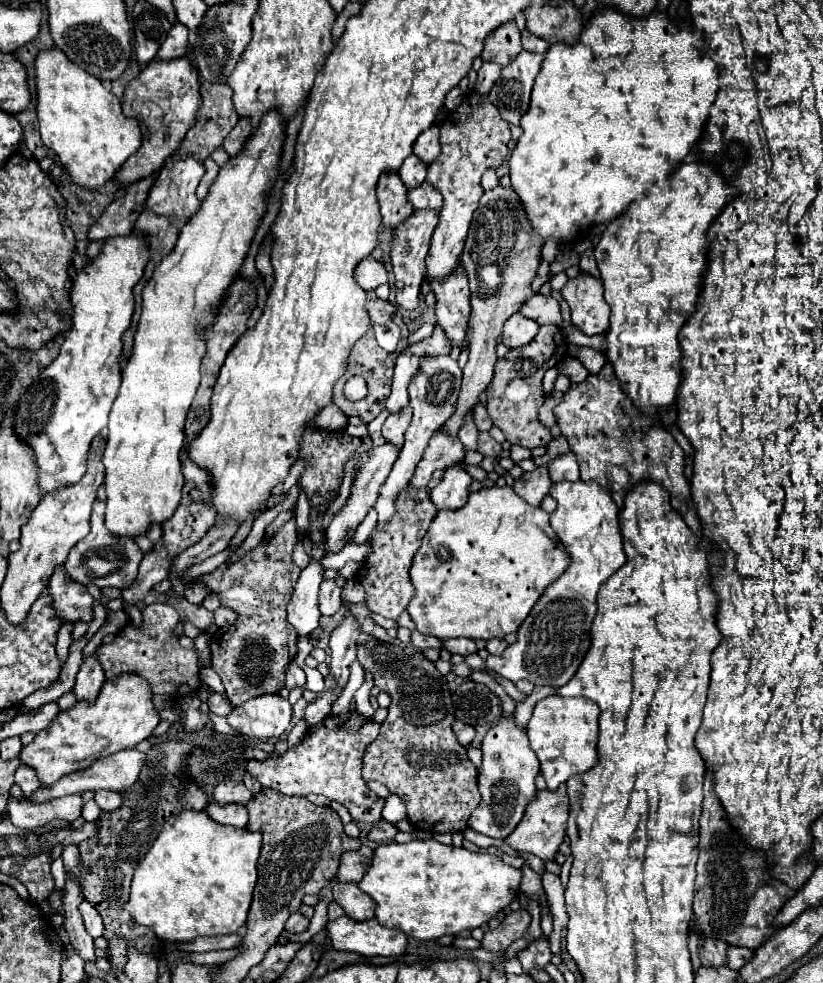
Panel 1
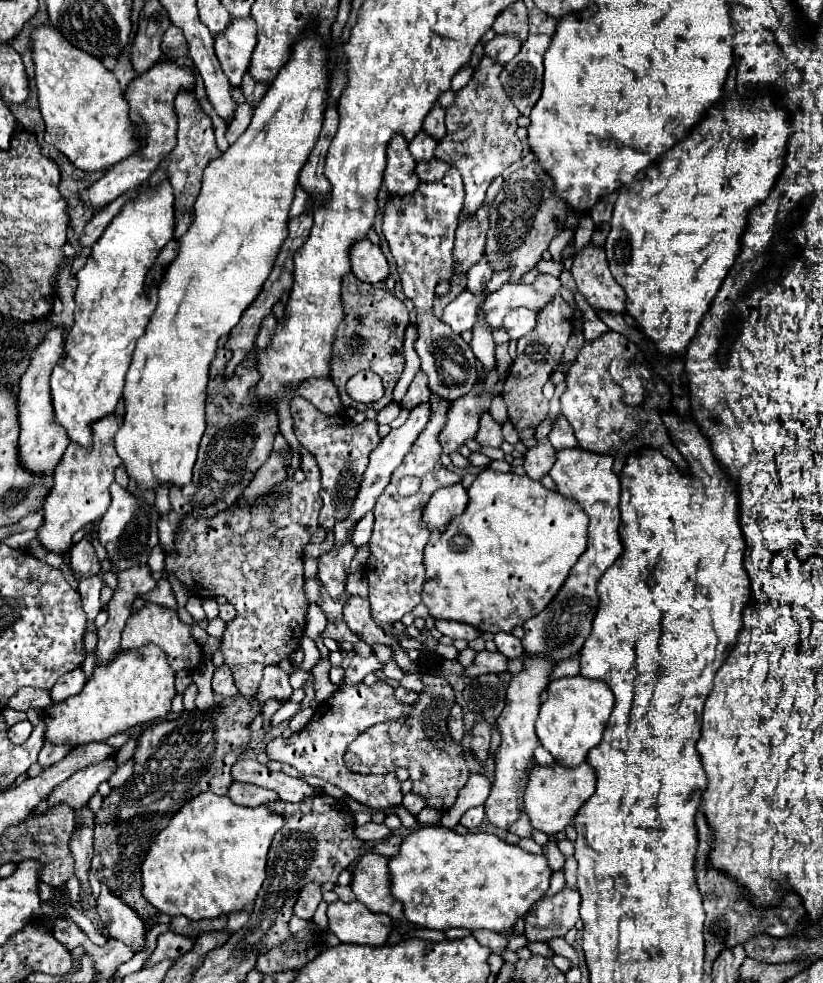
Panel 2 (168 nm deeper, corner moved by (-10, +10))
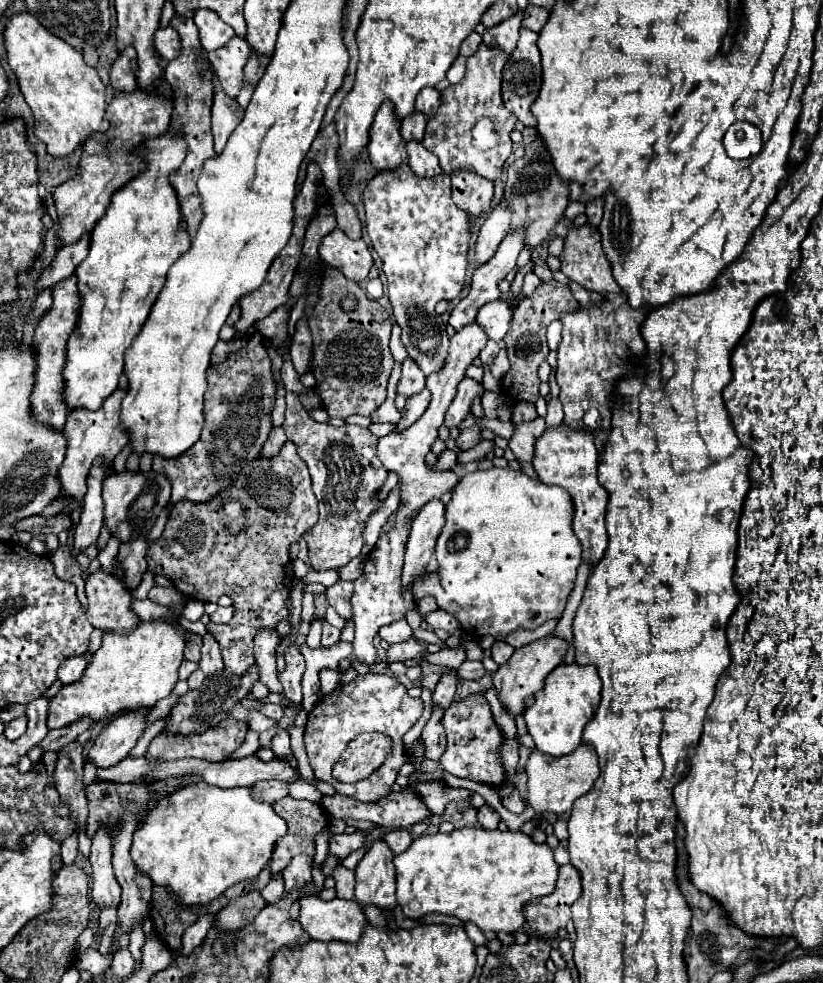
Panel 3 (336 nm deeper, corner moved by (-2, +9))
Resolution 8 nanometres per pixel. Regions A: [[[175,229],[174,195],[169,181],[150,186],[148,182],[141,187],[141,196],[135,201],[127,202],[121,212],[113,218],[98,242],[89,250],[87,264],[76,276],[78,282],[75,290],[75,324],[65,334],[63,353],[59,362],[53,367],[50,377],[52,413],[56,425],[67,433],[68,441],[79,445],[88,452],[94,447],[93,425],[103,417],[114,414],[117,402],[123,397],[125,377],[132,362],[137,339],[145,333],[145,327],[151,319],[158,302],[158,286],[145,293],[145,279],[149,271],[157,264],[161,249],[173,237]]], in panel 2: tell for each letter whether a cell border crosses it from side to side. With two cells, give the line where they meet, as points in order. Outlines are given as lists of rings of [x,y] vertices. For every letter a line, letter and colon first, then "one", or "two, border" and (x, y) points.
A: one

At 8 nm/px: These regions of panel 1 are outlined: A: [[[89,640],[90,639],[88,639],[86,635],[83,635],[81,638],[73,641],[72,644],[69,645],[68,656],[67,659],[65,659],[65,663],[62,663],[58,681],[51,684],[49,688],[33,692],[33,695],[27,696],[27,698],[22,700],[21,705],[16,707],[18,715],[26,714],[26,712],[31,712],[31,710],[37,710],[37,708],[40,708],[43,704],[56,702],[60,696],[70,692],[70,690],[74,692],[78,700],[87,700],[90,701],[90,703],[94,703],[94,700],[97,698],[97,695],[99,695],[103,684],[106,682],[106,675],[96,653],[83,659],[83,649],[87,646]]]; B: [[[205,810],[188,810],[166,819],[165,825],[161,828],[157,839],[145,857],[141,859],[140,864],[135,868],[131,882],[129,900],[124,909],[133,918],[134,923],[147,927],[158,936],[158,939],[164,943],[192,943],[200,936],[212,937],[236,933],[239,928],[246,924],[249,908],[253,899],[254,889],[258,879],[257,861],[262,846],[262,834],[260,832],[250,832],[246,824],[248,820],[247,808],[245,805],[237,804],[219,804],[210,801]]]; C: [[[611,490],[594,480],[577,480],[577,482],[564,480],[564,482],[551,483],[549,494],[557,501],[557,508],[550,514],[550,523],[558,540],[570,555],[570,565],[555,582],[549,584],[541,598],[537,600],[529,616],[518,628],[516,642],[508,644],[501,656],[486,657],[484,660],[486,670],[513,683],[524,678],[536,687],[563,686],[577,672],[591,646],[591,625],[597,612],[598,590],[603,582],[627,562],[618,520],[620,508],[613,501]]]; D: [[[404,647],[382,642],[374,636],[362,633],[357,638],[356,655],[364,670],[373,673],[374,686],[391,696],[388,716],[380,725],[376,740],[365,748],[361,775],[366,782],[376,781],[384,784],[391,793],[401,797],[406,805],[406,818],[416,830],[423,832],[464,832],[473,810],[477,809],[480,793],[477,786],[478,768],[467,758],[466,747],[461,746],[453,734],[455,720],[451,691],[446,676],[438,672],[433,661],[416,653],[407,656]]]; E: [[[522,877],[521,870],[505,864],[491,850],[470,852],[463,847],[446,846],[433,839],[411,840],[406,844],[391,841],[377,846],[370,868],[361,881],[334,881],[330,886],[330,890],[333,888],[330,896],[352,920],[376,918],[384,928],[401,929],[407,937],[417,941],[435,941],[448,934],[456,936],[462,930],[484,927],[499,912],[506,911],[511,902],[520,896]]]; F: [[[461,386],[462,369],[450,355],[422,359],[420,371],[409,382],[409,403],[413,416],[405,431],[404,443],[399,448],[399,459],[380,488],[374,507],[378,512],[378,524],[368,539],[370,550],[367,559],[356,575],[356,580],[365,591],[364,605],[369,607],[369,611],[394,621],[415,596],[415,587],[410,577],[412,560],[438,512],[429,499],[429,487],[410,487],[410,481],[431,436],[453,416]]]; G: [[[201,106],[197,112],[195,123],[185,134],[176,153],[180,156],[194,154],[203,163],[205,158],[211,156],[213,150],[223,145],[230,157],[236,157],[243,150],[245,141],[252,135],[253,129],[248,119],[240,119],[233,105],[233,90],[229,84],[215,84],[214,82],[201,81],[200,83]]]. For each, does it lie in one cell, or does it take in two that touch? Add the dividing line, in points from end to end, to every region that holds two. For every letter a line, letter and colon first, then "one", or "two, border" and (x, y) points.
A: two, border (84, 659), (75, 676), (72, 689)
B: two, border (204, 811), (220, 823), (244, 828)
C: one
D: one
E: two, border (358, 883), (375, 904), (374, 915), (376, 917)
F: two, border (409, 484), (394, 499), (394, 512), (383, 525), (377, 526)
G: two, border (240, 119), (223, 139), (223, 144)

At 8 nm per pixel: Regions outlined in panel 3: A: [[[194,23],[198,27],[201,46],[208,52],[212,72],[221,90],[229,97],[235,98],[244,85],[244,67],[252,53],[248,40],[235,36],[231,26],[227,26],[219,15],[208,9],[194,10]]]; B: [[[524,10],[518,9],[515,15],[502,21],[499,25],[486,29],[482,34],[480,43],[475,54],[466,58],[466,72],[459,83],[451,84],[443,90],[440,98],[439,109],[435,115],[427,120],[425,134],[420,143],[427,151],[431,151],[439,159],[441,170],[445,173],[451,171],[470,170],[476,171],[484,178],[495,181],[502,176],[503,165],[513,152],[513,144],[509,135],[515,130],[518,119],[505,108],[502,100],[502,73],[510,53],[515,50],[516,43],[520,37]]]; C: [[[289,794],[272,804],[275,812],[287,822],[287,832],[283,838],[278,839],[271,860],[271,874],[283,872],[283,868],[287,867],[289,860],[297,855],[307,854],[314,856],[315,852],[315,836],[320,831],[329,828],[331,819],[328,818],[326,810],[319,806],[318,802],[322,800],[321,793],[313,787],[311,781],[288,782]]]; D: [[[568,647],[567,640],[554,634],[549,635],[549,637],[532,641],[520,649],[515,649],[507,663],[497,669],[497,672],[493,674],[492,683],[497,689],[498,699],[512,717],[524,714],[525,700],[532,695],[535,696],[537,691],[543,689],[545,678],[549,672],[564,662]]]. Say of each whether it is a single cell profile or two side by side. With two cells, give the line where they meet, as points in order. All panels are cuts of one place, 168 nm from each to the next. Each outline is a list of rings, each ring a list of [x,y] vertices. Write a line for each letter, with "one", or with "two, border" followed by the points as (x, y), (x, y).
A: two, border (236, 36), (224, 46), (208, 52)
B: two, border (481, 42), (491, 46), (498, 46), (509, 53)
C: two, border (289, 794), (294, 798), (305, 798), (317, 803)
D: one

